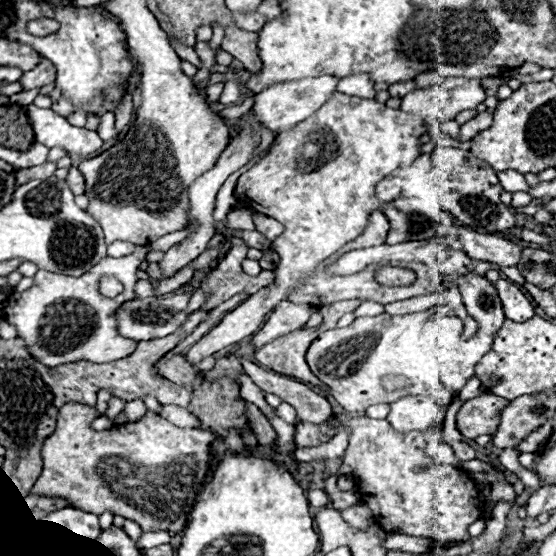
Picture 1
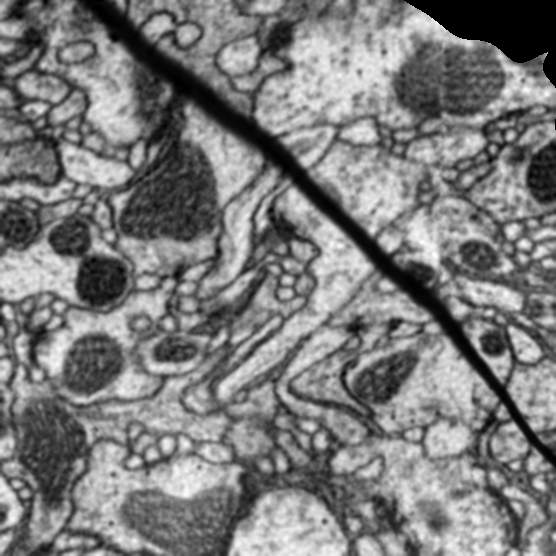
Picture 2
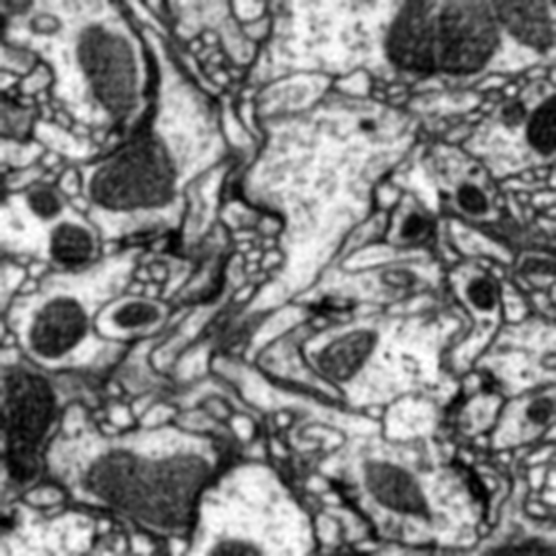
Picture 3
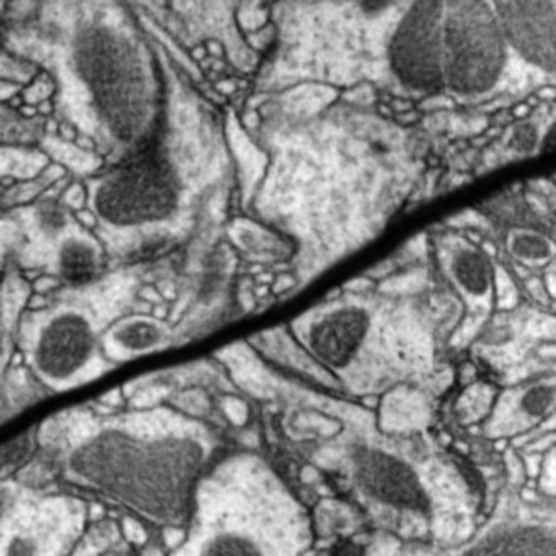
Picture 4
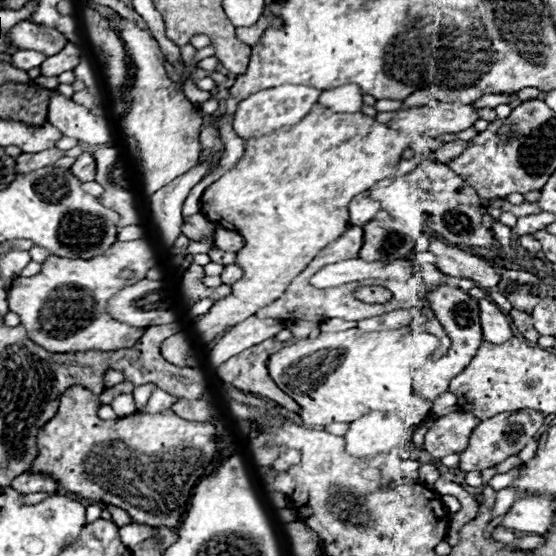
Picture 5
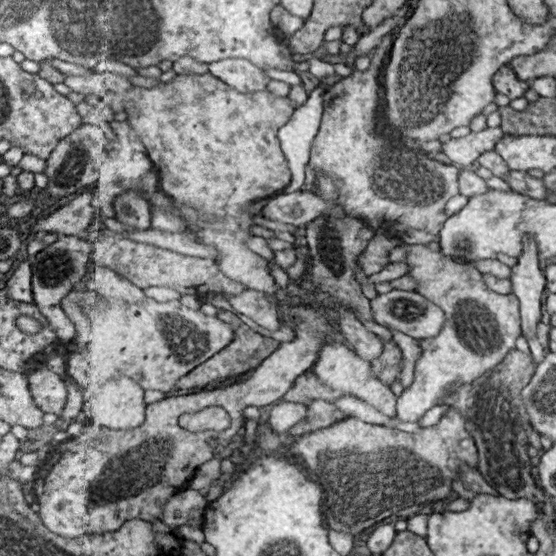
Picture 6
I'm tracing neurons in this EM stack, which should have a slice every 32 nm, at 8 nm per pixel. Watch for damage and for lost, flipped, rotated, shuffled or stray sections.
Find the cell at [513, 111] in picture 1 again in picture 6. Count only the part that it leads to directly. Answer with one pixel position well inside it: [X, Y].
[15, 106]

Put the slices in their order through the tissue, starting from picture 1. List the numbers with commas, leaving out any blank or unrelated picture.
1, 2, 5, 3, 4, 6

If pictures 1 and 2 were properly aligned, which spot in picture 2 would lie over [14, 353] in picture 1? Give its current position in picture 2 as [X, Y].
[42, 393]

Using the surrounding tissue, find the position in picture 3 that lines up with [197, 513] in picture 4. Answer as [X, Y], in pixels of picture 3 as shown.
[202, 524]

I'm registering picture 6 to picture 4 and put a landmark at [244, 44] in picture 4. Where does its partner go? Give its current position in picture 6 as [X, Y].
[304, 27]

